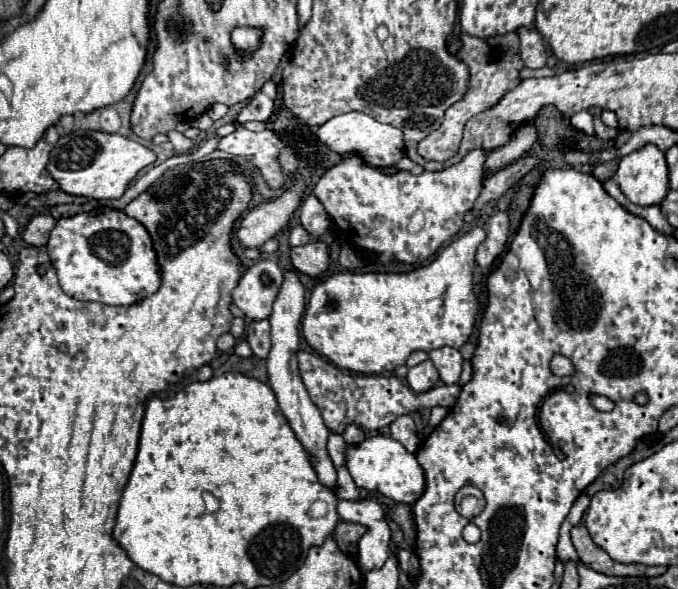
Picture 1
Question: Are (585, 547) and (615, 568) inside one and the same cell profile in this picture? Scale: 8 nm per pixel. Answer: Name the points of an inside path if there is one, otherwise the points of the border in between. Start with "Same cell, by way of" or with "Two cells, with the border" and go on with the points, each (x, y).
Same cell, by way of (613, 570)

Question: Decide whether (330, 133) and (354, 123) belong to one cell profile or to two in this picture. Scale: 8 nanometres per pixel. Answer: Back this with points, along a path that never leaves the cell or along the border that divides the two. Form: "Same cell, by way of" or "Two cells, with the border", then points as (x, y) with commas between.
Same cell, by way of (341, 126)

